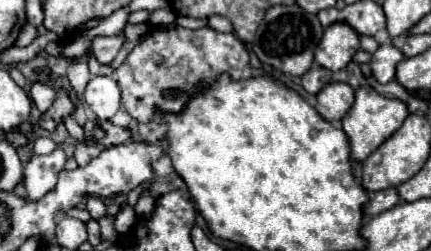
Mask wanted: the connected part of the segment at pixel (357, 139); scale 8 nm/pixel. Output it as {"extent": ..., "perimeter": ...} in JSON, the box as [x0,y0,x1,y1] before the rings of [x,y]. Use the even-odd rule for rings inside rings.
{"extent":[342,85,408,163],"perimeter":[[[368,85],[358,87],[356,101],[342,119],[342,129],[350,139],[352,161],[362,163],[372,151],[376,151],[376,147],[380,147],[380,143],[384,143],[384,139],[388,139],[394,131],[400,129],[406,117],[408,117],[408,109],[406,109],[406,103],[402,103],[400,99],[386,99]]]}

